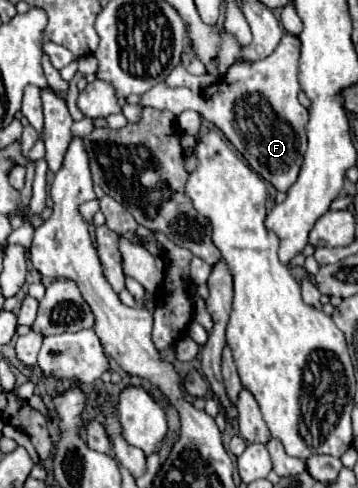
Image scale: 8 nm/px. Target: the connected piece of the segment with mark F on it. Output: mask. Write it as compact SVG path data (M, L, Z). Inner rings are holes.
M284 33L280 45L270 57L254 63L232 65L220 79L218 91L212 95L196 95L188 87L170 89L164 83L158 83L140 95L138 105L154 109L168 107L176 115L184 109L198 111L206 121L226 135L226 139L242 153L242 157L258 175L262 175L278 191L288 191L298 177L302 157L306 153L308 109L304 109L298 101L298 57L298 37Z

